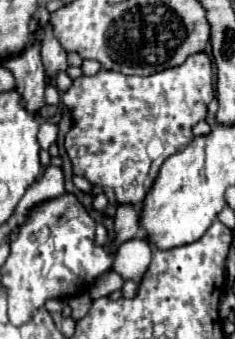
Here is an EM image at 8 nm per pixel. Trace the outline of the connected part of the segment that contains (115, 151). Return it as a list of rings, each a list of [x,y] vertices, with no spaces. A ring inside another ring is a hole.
[[[209,54],[189,56],[179,68],[167,68],[155,76],[125,76],[99,70],[95,76],[79,76],[61,100],[71,110],[73,126],[65,136],[73,172],[99,184],[109,204],[139,206],[151,188],[161,164],[193,140],[193,126],[205,120],[207,106],[215,98],[215,70]]]

